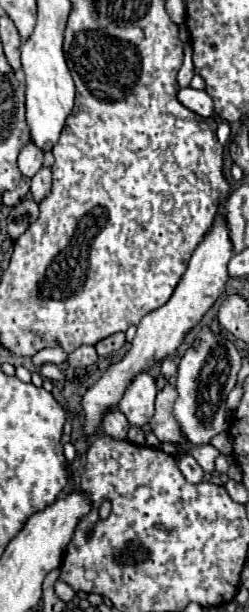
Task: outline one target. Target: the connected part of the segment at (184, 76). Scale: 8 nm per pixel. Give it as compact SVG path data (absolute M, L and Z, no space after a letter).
M185 42L185 58L183 58L183 66L181 66L181 70L179 70L179 86L183 88L183 86L189 86L189 82L191 82L191 78L193 78L193 62L191 62L191 44L189 42Z

